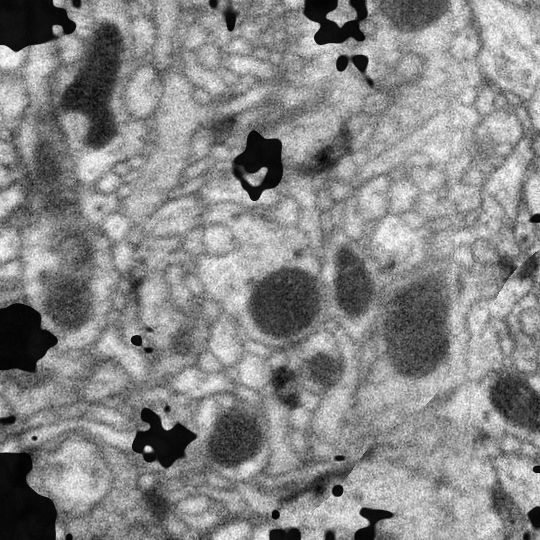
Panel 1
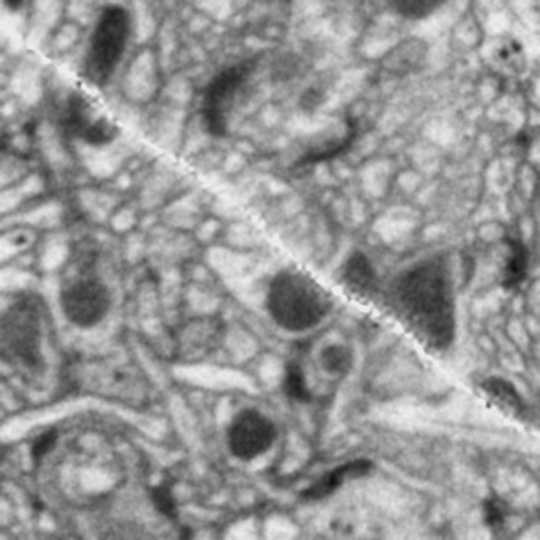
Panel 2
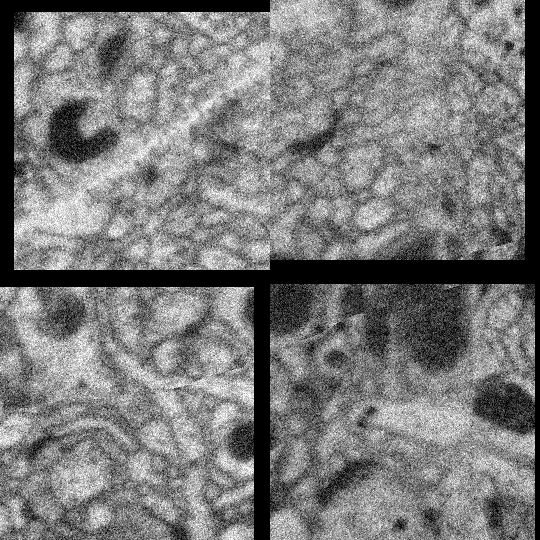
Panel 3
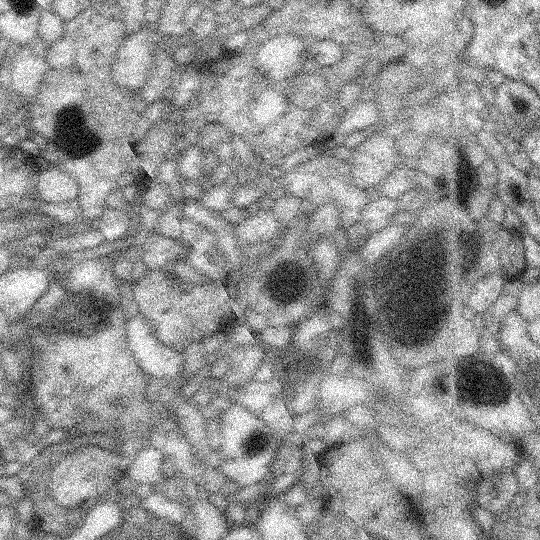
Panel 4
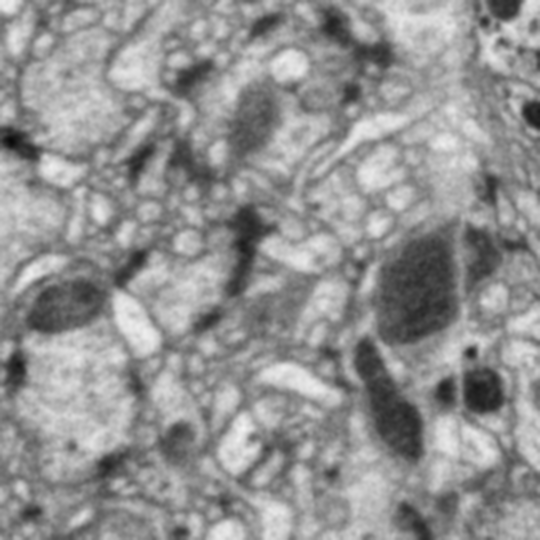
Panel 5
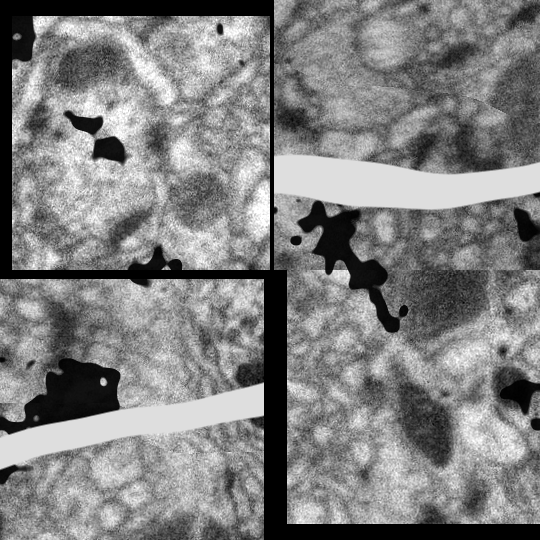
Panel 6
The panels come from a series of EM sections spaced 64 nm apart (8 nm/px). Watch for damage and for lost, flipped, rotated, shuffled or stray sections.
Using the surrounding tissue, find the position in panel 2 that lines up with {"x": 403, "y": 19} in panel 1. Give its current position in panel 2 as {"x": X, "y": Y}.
{"x": 407, "y": 5}

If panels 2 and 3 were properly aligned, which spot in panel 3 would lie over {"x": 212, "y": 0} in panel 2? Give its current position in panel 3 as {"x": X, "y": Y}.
{"x": 213, "y": 22}

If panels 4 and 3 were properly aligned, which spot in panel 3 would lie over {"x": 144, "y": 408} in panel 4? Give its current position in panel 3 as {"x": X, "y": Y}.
{"x": 137, "y": 406}

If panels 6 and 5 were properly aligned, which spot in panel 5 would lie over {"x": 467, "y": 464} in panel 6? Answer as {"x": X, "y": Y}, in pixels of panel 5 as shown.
{"x": 437, "y": 464}

